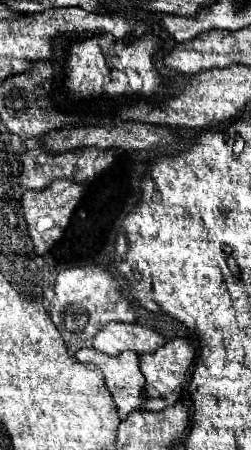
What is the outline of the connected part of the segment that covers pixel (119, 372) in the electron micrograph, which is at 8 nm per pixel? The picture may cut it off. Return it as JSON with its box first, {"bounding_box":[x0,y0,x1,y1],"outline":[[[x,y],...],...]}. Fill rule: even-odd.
{"bounding_box":[75,348,145,420],"outline":[[[81,348],[75,352],[75,358],[79,362],[89,362],[101,368],[121,420],[125,420],[133,410],[143,410],[141,392],[145,378],[139,370],[139,356],[135,352],[123,352],[121,356],[113,358],[93,348]]]}

